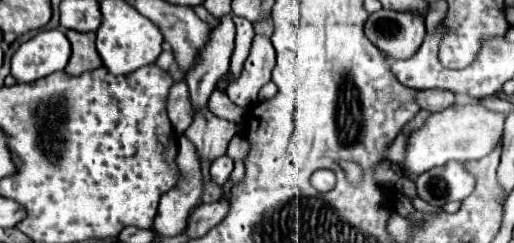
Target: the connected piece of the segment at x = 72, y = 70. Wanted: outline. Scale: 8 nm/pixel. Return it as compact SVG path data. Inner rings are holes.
M65 31L69 43L71 43L71 59L65 67L69 75L81 75L85 71L93 71L103 65L97 49L95 49L95 33L79 33L79 31Z

